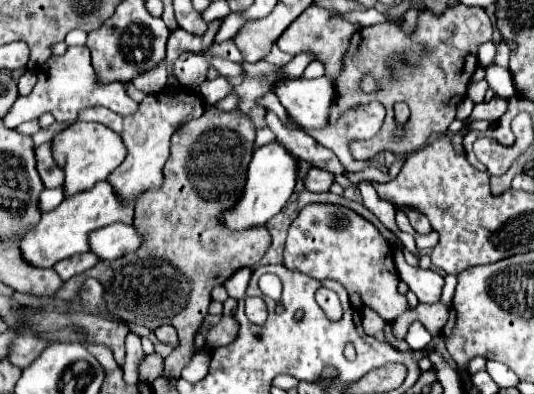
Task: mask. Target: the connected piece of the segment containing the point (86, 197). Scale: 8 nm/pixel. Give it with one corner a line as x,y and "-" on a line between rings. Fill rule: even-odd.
100,182
92,190
82,192
80,196
66,198
58,208
44,212
40,222
32,226
20,240
22,260
36,268
52,268
56,262
68,256
88,252
88,232
114,222
132,224
132,218
134,218
134,204
120,204
112,186
108,182

